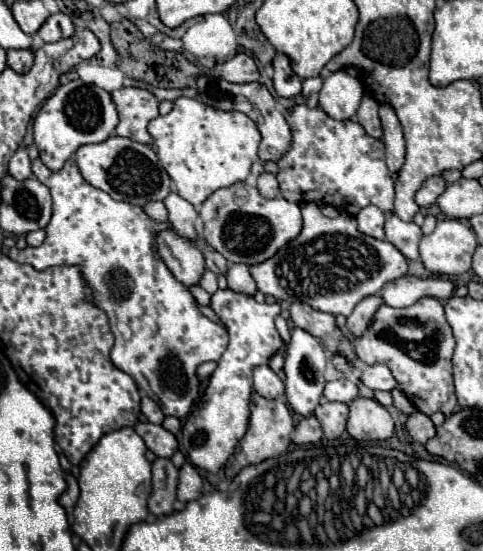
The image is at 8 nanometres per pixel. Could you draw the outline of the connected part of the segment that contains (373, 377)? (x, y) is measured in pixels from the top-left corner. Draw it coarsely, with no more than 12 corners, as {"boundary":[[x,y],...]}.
{"boundary":[[361,364],[359,380],[371,390],[395,388],[385,364]]}

